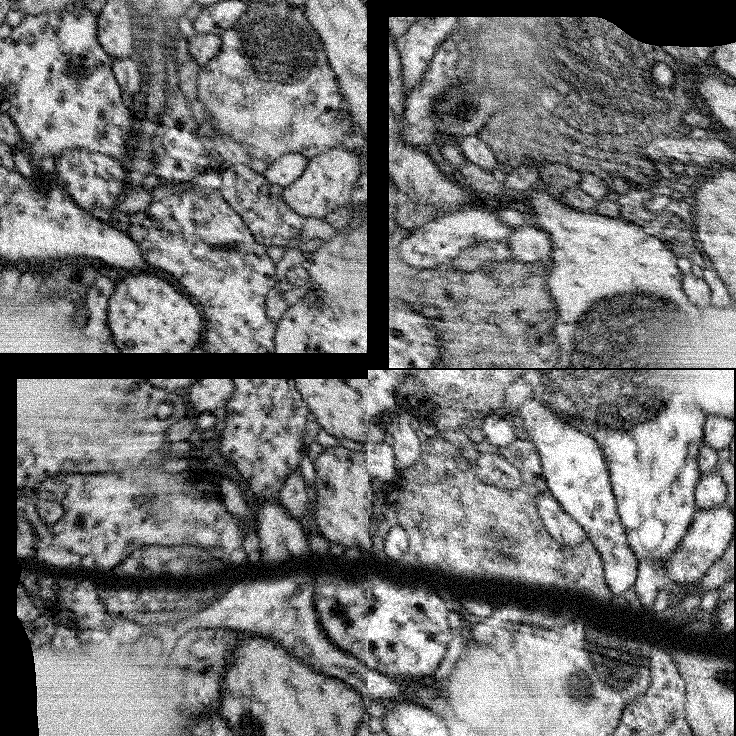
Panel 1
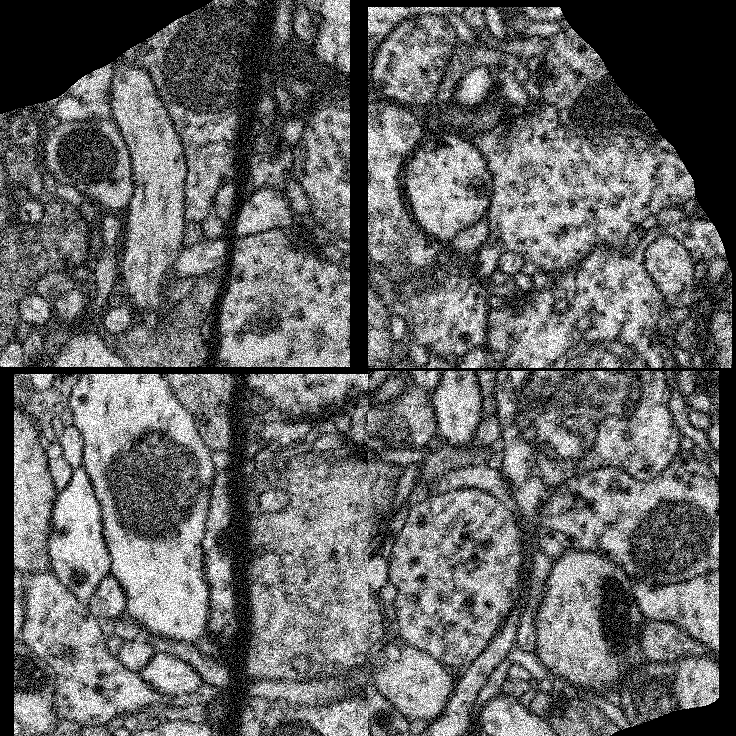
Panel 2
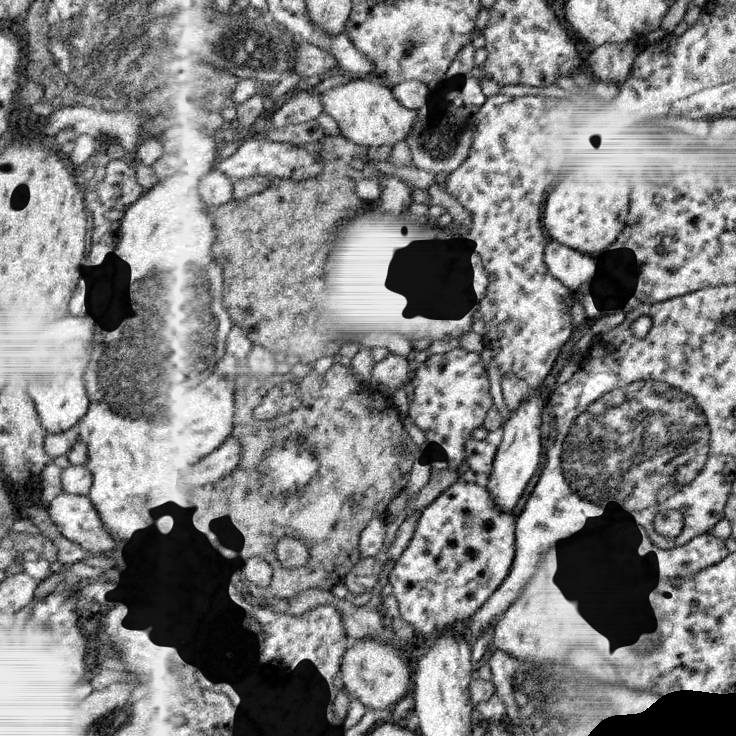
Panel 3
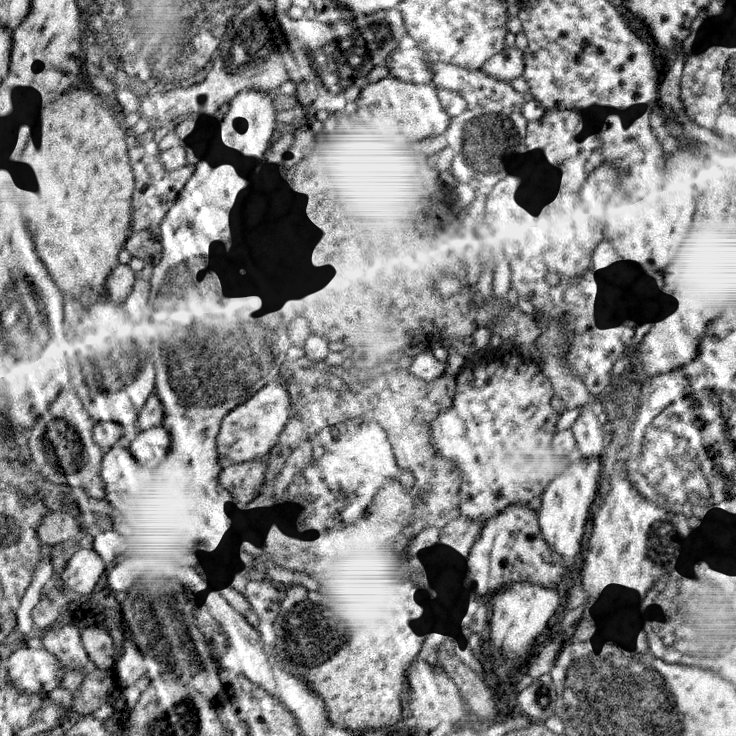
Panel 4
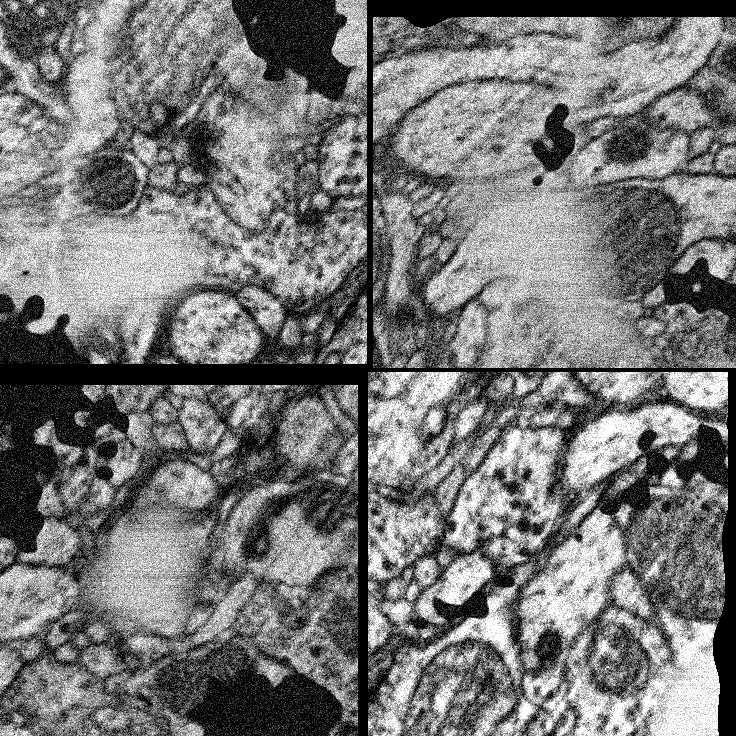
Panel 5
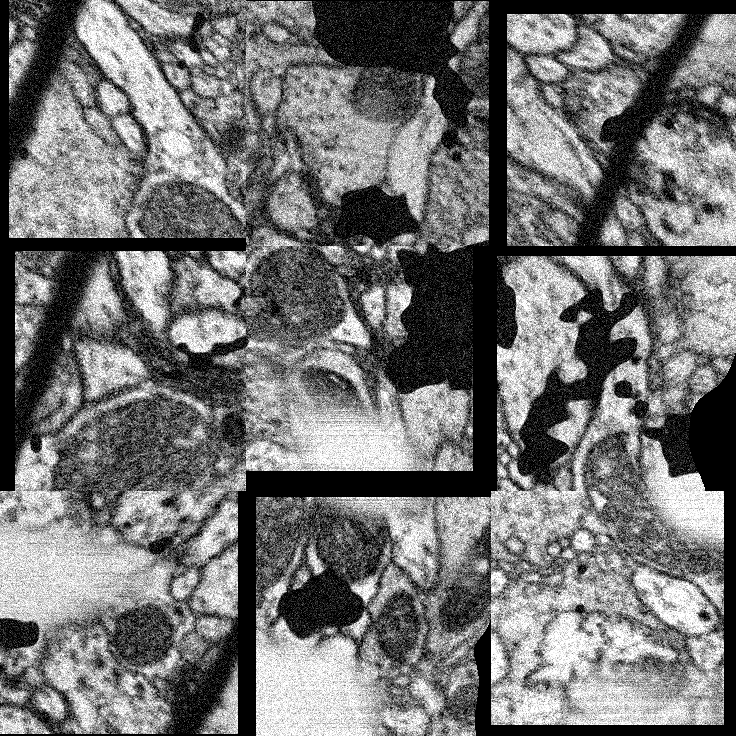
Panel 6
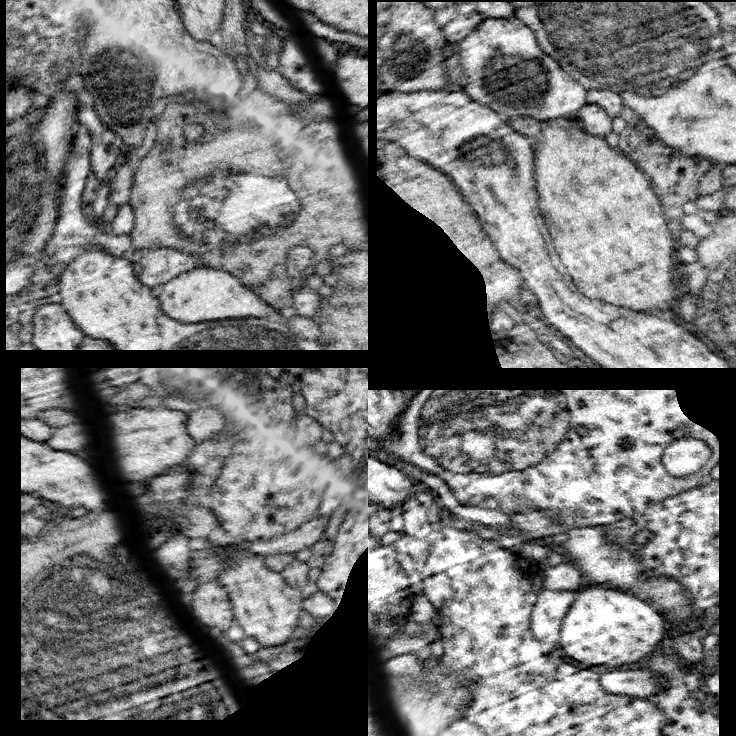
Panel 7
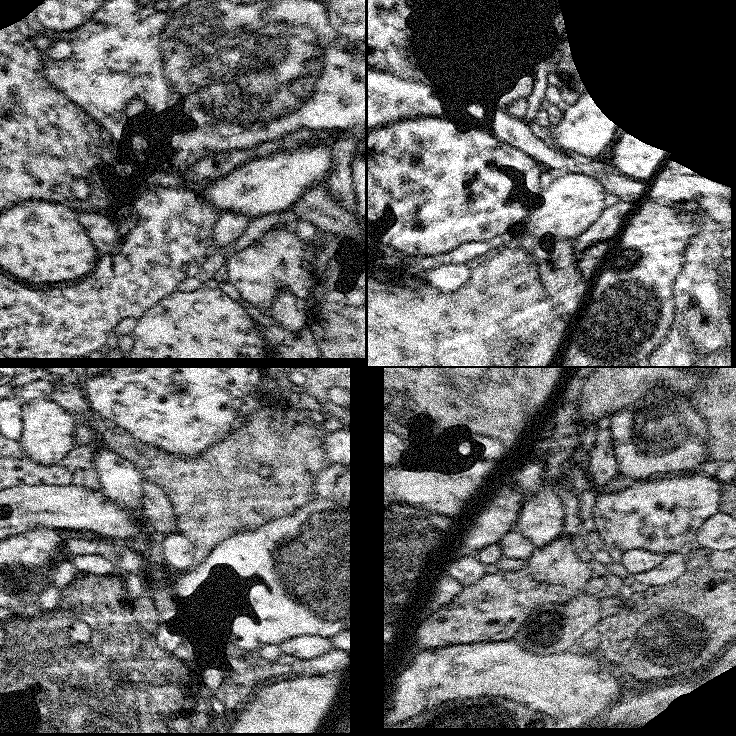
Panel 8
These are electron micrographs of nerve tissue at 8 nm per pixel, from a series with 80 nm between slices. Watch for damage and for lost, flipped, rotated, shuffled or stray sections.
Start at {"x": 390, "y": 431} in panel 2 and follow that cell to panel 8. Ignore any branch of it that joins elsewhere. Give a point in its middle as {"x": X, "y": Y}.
{"x": 288, "y": 310}

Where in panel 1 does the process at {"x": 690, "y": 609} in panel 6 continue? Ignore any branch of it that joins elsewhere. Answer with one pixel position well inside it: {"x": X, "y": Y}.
{"x": 570, "y": 470}

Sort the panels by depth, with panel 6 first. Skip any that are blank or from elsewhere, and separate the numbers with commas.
6, 4, 7, 5, 3, 1, 8, 2

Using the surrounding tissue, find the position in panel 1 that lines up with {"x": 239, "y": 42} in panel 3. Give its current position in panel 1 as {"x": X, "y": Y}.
{"x": 470, "y": 95}

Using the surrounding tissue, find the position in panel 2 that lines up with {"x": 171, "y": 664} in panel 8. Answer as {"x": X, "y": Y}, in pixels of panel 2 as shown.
{"x": 8, "y": 308}

